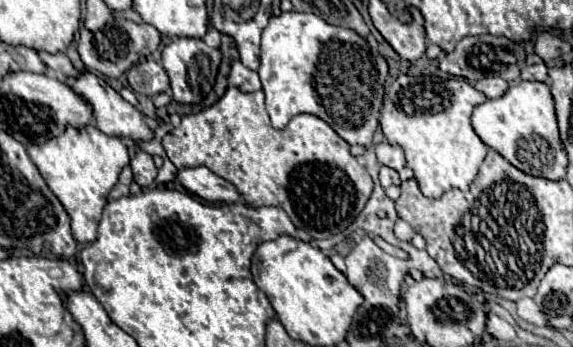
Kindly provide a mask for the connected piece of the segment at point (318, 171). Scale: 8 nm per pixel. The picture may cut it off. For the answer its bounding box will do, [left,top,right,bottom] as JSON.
[163,87,373,239]

